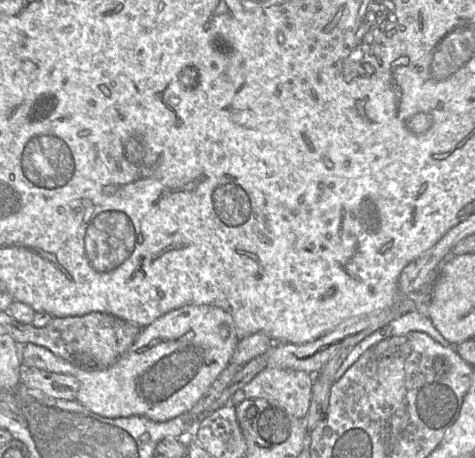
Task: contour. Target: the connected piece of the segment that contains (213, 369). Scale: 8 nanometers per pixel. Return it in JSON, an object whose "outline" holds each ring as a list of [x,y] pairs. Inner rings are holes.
{"outline":[[[190,304],[169,311],[142,328],[130,348],[105,369],[80,369],[32,343],[24,345],[21,364],[76,377],[80,382],[76,401],[100,416],[138,415],[163,422],[191,410],[228,366],[239,340],[228,312],[213,305]]]}

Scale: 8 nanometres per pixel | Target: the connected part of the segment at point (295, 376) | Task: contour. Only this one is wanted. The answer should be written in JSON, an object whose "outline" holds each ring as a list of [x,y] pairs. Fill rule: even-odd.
{"outline":[[[265,368],[257,374],[249,383],[239,389],[230,399],[233,405],[241,401],[254,398],[262,398],[268,401],[275,401],[292,415],[299,419],[305,419],[310,407],[312,386],[314,376],[300,370]]]}

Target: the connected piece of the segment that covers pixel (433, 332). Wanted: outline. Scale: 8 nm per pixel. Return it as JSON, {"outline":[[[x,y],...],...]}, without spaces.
{"outline":[[[413,311],[391,321],[355,345],[349,351],[341,366],[336,371],[334,375],[334,382],[339,380],[349,367],[357,361],[361,354],[363,354],[371,346],[374,346],[385,339],[401,336],[412,331],[425,333],[443,346],[451,345],[442,337],[441,333],[436,330],[429,317],[420,315],[419,313]]]}

